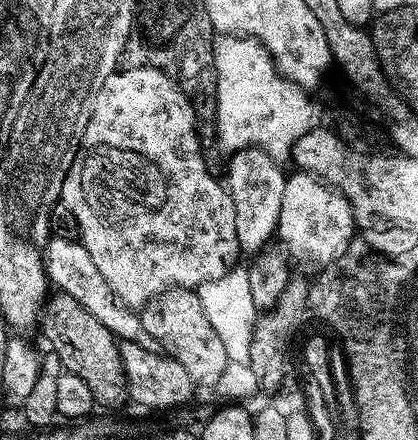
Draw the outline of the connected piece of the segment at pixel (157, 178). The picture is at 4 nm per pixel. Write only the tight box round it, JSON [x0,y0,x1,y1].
[60,64,242,308]

